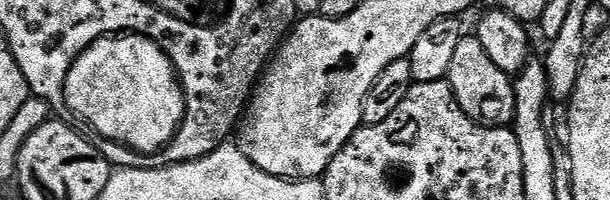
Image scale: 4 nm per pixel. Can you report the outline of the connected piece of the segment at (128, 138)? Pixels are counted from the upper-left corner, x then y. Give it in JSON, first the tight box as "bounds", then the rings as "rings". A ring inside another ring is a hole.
{"bounds":[61,31,181,161],"rings":[[[107,31],[91,37],[91,41],[85,43],[69,61],[69,67],[61,81],[61,97],[65,105],[65,124],[83,131],[83,138],[89,143],[101,139],[117,149],[123,149],[129,155],[139,157],[141,161],[147,159],[163,161],[163,155],[169,153],[169,149],[179,137],[175,123],[181,111],[181,97],[177,93],[165,57],[145,41],[119,39],[117,33],[107,33]]]}

